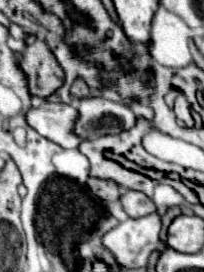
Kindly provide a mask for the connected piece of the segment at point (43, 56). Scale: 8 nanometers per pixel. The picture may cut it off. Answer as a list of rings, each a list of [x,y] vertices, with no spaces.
[[[34,39],[18,53],[18,65],[26,73],[30,95],[48,97],[64,83],[64,71],[56,65],[52,51],[44,41]]]

